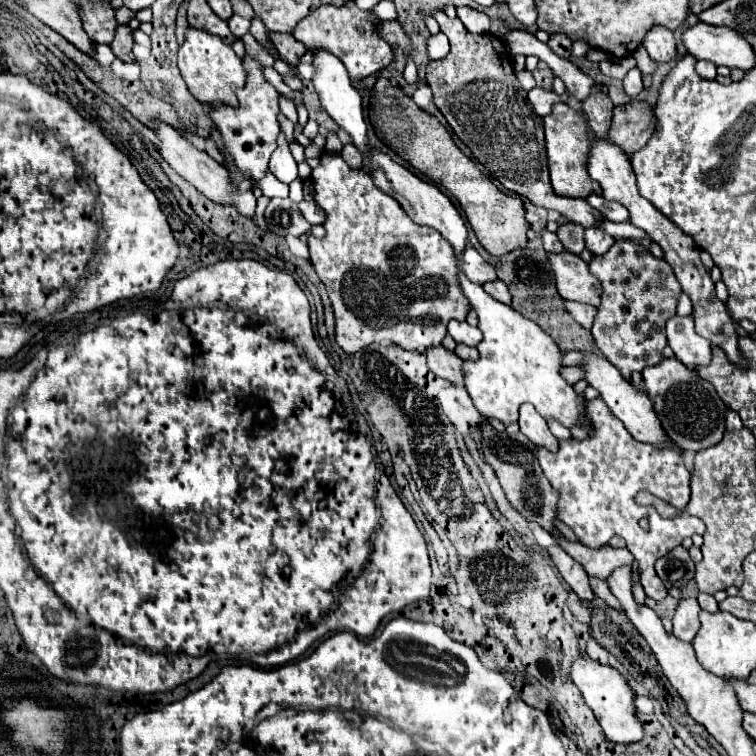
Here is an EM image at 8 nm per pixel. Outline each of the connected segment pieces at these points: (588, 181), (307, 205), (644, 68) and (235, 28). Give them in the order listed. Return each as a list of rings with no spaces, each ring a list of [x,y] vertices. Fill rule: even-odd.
[[[556,104],[548,116],[544,116],[546,130],[546,150],[548,150],[548,168],[552,188],[558,196],[568,198],[586,198],[588,194],[600,194],[600,184],[588,176],[588,120],[580,110],[570,108],[568,104]]]
[[[312,200],[312,202],[300,202],[298,204],[300,206],[300,212],[306,216],[306,220],[310,222],[310,224],[322,224],[324,220],[326,220],[326,214],[324,214],[324,210]]]
[[[642,45],[636,50],[636,52],[634,52],[633,57],[636,60],[636,66],[643,75],[652,75],[655,72],[656,62],[650,58],[646,49]]]
[[[234,14],[234,16],[228,20],[228,24],[230,24],[232,34],[238,36],[238,38],[242,38],[242,36],[248,32],[248,28],[250,28],[250,20],[246,20],[246,18],[238,16],[238,14]]]

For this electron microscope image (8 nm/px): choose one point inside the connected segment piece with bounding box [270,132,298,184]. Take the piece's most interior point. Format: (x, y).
(282, 164)

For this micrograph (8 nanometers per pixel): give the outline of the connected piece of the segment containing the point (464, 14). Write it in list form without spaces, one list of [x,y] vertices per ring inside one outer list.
[[[458,6],[458,18],[472,34],[488,34],[490,32],[490,18],[484,12],[478,12],[468,6]]]

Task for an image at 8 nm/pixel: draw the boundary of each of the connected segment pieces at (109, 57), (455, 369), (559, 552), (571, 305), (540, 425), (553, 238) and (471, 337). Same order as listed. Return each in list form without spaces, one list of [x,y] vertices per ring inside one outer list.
[[[98,44],[98,46],[96,46],[96,60],[98,60],[102,66],[110,66],[114,58],[116,58],[116,56],[112,54],[110,46],[104,46],[104,44]]]
[[[436,346],[436,348],[428,348],[426,350],[426,358],[428,358],[428,368],[436,376],[440,376],[444,380],[450,380],[456,386],[464,384],[462,360],[454,352],[446,350],[444,346]]]
[[[552,546],[548,548],[548,554],[552,558],[552,562],[556,564],[556,568],[560,570],[562,578],[568,582],[568,586],[584,600],[584,602],[592,602],[596,598],[596,594],[592,592],[590,584],[588,584],[588,574],[584,572],[584,568],[580,564],[576,564],[576,560],[572,560],[572,556],[568,556],[560,546]]]
[[[564,302],[568,312],[572,314],[572,318],[582,324],[586,330],[592,328],[594,324],[594,318],[596,318],[596,308],[594,306],[588,306],[588,304],[580,304],[580,302]]]
[[[522,404],[520,406],[520,432],[530,438],[538,448],[548,448],[550,452],[556,452],[558,448],[558,440],[556,436],[550,432],[546,420],[536,412],[536,408],[532,408],[532,404]]]
[[[544,230],[544,234],[542,234],[542,242],[544,242],[546,252],[550,252],[550,254],[566,252],[566,248],[564,248],[564,246],[562,246],[562,242],[558,240],[558,236],[556,236],[556,234],[552,234],[552,232],[548,232],[548,230]]]
[[[458,320],[448,322],[448,334],[458,344],[466,344],[466,346],[478,346],[478,342],[482,340],[482,332],[478,328],[470,326],[468,322],[458,322]]]

